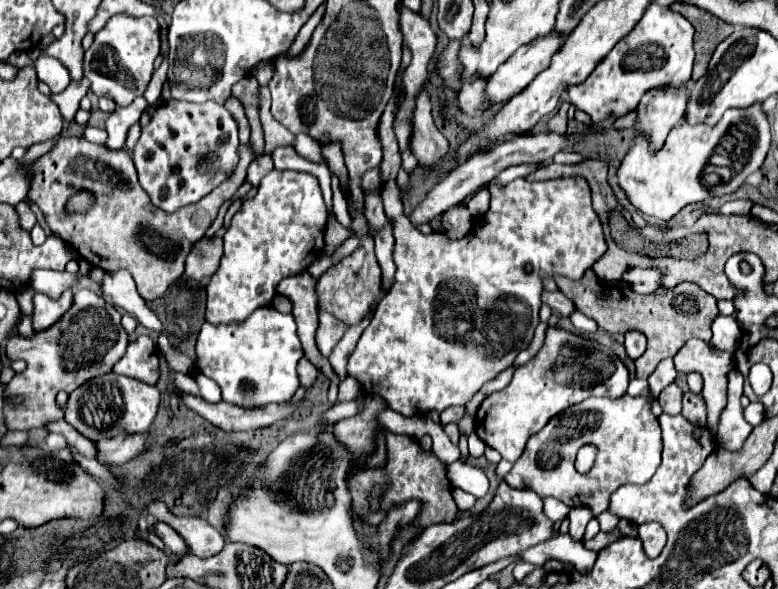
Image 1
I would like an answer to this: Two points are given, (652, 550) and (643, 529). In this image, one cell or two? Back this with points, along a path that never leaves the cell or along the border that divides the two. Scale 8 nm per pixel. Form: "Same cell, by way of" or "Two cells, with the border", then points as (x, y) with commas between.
Same cell, by way of (658, 537)

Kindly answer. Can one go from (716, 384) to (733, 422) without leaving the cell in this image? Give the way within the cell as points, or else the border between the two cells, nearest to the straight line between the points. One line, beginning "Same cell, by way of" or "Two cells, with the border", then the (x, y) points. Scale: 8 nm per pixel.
Two cells, with the border (714, 436), (716, 435), (716, 430), (718, 430), (719, 426), (720, 412), (724, 410), (727, 404), (727, 377), (728, 374), (735, 367)

